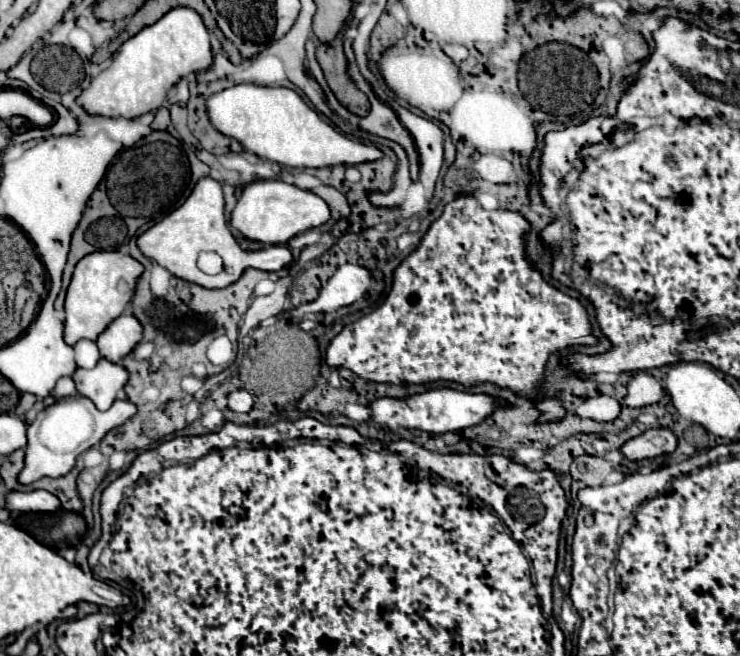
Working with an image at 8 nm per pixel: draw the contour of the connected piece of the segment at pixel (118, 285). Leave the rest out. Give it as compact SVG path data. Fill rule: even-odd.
M118 250L84 256L74 268L74 276L66 294L64 340L72 346L82 338L96 340L102 334L102 330L124 312L126 304L134 296L134 288L142 272L144 266L138 260Z

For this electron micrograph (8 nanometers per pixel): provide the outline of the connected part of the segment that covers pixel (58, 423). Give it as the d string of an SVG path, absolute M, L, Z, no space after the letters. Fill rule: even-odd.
M84 396L74 398L60 398L56 404L44 408L36 420L28 426L28 444L26 444L26 466L20 472L20 484L32 484L34 480L40 480L42 476L50 478L62 478L66 476L74 464L76 458L98 444L110 430L122 426L136 414L136 406L128 400L116 400L110 410L100 412L92 400ZM120 414L120 420L118 420ZM96 422L96 426L92 424Z

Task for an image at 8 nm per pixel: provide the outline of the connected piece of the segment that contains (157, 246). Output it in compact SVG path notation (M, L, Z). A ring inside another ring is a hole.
M210 176L202 178L192 194L186 198L186 202L168 214L164 220L148 228L140 238L138 238L138 248L142 254L160 266L164 266L172 276L200 284L204 288L224 288L236 282L246 268L258 268L258 270L268 270L268 272L278 272L284 266L292 262L292 254L286 246L266 246L262 250L242 250L236 238L232 236L226 216L224 216L224 196L222 196L222 184L212 180ZM202 250L212 250L218 252L224 258L224 274L208 276L196 268L196 256Z

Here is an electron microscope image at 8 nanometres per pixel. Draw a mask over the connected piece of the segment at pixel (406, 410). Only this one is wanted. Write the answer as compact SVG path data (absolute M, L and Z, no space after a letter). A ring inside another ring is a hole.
M442 388L442 390L430 390L418 396L410 396L404 400L378 398L370 404L370 410L372 410L372 422L388 432L410 428L410 430L424 430L428 434L444 434L480 424L488 414L494 412L494 400L486 394L468 394L468 392Z

